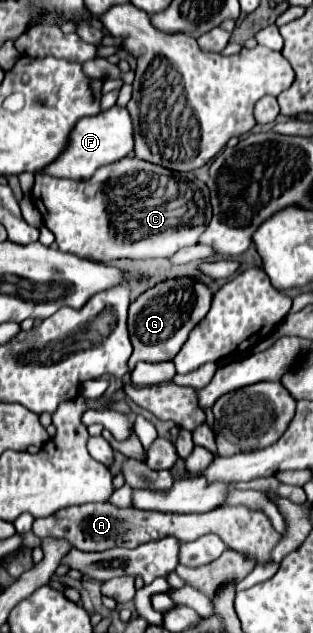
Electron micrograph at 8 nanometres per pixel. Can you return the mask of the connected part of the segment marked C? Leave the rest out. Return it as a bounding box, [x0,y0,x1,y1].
[32,157,210,263]

